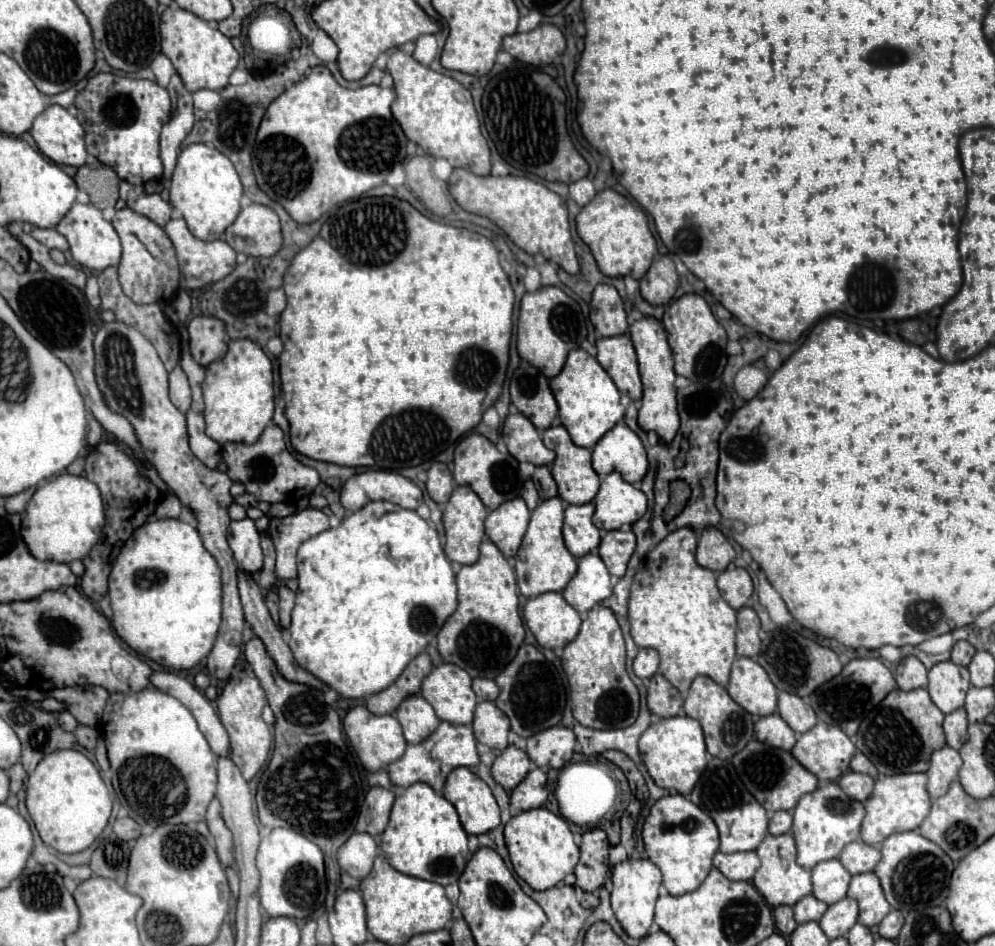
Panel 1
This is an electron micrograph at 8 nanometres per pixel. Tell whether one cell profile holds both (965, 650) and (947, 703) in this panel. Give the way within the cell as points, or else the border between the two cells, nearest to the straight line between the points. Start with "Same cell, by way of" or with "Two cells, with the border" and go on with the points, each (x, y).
Two cells, with the border (952, 648), (950, 660), (952, 660), (952, 662), (954, 664), (957, 664), (958, 666), (968, 667)

